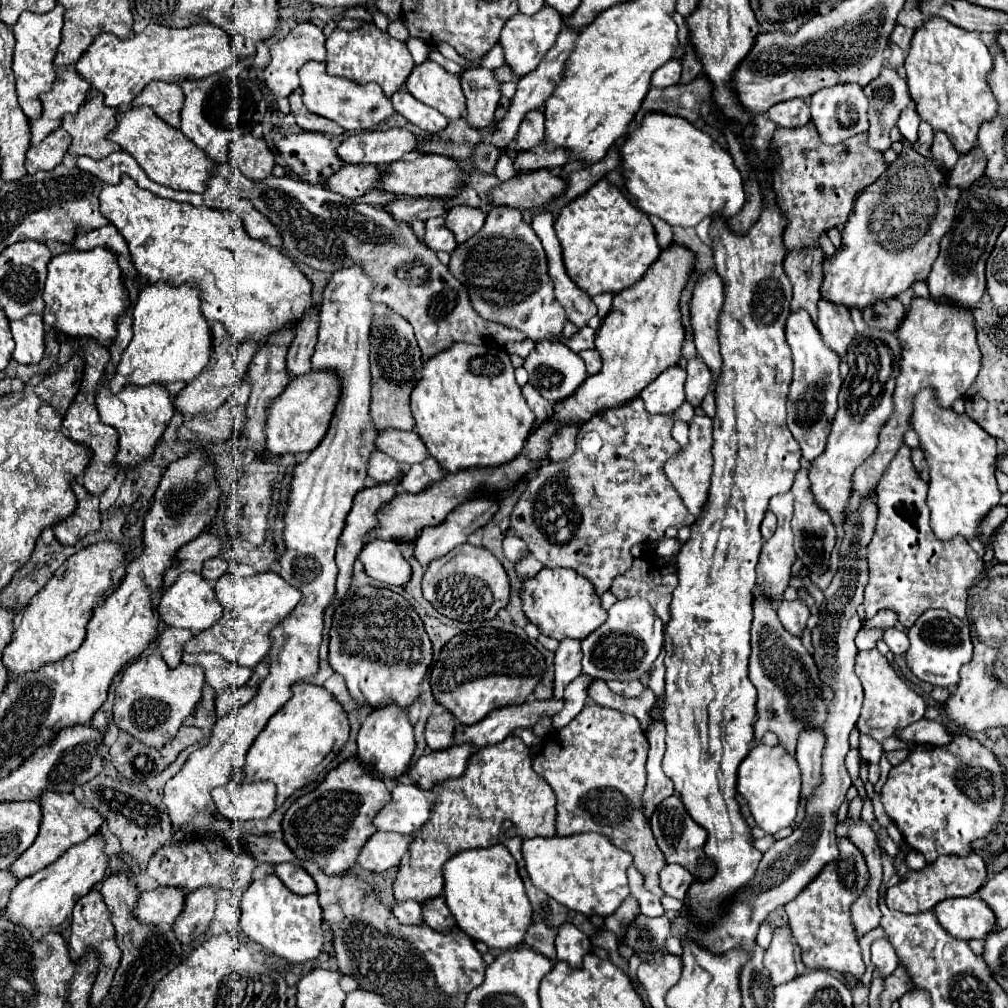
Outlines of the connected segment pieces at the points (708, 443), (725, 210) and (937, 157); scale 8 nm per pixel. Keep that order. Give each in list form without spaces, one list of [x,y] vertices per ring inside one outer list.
[[[695,415],[689,423],[689,445],[681,447],[679,453],[671,459],[667,459],[665,473],[673,487],[679,491],[685,507],[699,517],[699,511],[703,509],[703,503],[707,499],[707,491],[711,487],[711,447],[713,447],[713,427],[711,419],[707,415]]]
[[[647,113],[647,117],[629,131],[619,147],[619,155],[627,193],[637,199],[641,211],[657,215],[669,225],[695,227],[703,217],[715,215],[715,211],[731,217],[739,213],[745,203],[743,179],[731,155],[683,117]]]
[[[935,131],[933,133],[933,145],[931,145],[931,153],[933,153],[933,161],[945,169],[951,171],[951,167],[957,163],[959,153],[955,151],[955,147],[951,145],[949,137],[943,131]]]

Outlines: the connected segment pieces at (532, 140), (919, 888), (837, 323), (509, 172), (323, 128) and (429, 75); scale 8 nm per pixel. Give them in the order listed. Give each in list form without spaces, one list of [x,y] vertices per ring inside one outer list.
[[[529,111],[519,127],[515,147],[519,151],[527,151],[543,141],[543,113],[541,111]]]
[[[969,853],[967,857],[957,857],[957,855],[943,855],[935,863],[927,865],[923,871],[909,871],[903,881],[899,881],[895,887],[887,889],[885,899],[887,907],[903,913],[919,913],[919,911],[929,911],[933,909],[939,901],[947,897],[969,897],[979,891],[979,887],[985,883],[987,871],[985,871],[985,861],[977,853]]]
[[[823,297],[819,299],[817,305],[819,305],[817,327],[823,335],[823,341],[843,357],[847,353],[851,339],[855,337],[855,325],[851,321],[849,309],[843,305],[835,305]]]
[[[503,155],[503,159],[499,159],[497,167],[495,167],[495,175],[499,177],[499,181],[507,181],[513,179],[519,171],[515,171],[515,167],[511,167],[511,159],[507,155]]]
[[[299,89],[293,91],[289,95],[289,103],[291,103],[291,115],[295,117],[297,125],[303,131],[315,131],[315,133],[323,133],[323,135],[343,135],[345,133],[337,123],[333,123],[329,119],[323,119],[319,115],[307,113],[305,107],[303,107],[303,101],[301,101],[301,93],[303,91],[299,91]]]
[[[429,59],[421,65],[415,65],[405,87],[417,101],[437,109],[449,121],[457,121],[465,113],[459,77],[447,73],[441,65]]]

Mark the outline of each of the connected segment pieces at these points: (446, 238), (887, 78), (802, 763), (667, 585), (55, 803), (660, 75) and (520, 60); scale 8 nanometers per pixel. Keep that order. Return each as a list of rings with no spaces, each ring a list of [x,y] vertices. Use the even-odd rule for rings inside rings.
[[[435,217],[435,219],[425,221],[425,237],[423,237],[423,241],[433,251],[447,251],[447,253],[451,253],[455,249],[455,245],[457,245],[451,231],[445,227],[443,217]]]
[[[883,67],[881,75],[863,87],[865,97],[869,99],[869,147],[875,151],[887,151],[891,147],[889,131],[897,125],[899,113],[911,103],[905,79],[897,71]]]
[[[805,729],[799,733],[797,743],[797,763],[803,775],[803,797],[809,799],[813,789],[819,785],[819,771],[821,771],[821,751],[823,751],[823,731],[821,729]]]
[[[659,557],[655,563],[635,559],[633,567],[615,579],[611,591],[617,599],[639,595],[651,603],[663,623],[669,623],[671,593],[677,587],[675,557]]]
[[[47,793],[41,797],[41,809],[43,809],[43,821],[41,821],[41,829],[39,835],[35,839],[35,843],[31,845],[31,849],[27,849],[27,855],[21,855],[11,867],[11,875],[17,879],[25,879],[35,875],[37,871],[45,869],[47,865],[51,865],[53,861],[57,861],[69,847],[83,843],[85,839],[97,835],[101,831],[103,825],[103,817],[91,809],[91,807],[83,807],[73,793]]]
[[[671,59],[651,75],[651,87],[659,87],[659,89],[671,87],[677,85],[679,79],[681,79],[681,63]]]
[[[543,7],[543,11],[539,11],[539,15],[515,15],[511,17],[501,35],[499,35],[499,45],[503,47],[503,53],[505,53],[505,65],[511,67],[511,71],[517,75],[517,77],[523,77],[527,75],[529,71],[533,71],[539,61],[543,59],[543,55],[553,47],[559,31],[563,27],[563,19],[559,13],[555,13],[551,7]]]

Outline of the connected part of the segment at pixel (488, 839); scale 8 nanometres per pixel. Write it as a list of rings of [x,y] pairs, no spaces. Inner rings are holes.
[[[515,735],[503,743],[483,747],[469,759],[465,773],[459,779],[435,783],[435,801],[431,817],[409,843],[409,861],[399,865],[393,883],[395,899],[415,899],[419,903],[441,895],[443,863],[459,851],[473,847],[491,847],[499,841],[503,821],[511,821],[521,837],[553,837],[556,835],[556,797],[543,777],[533,771],[529,747]]]

